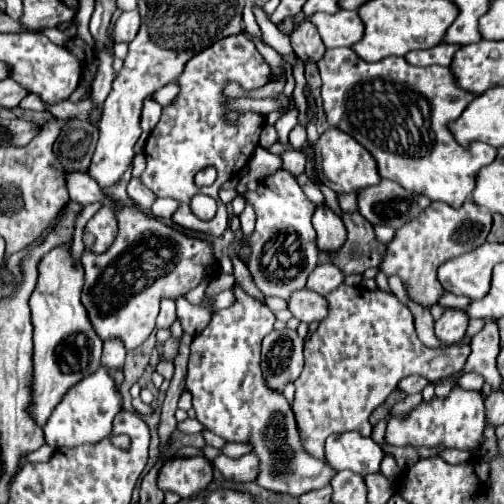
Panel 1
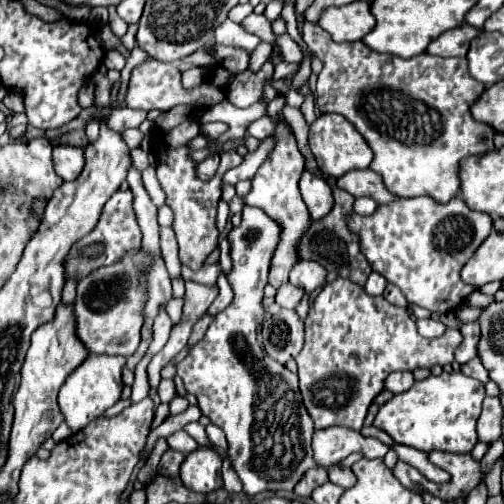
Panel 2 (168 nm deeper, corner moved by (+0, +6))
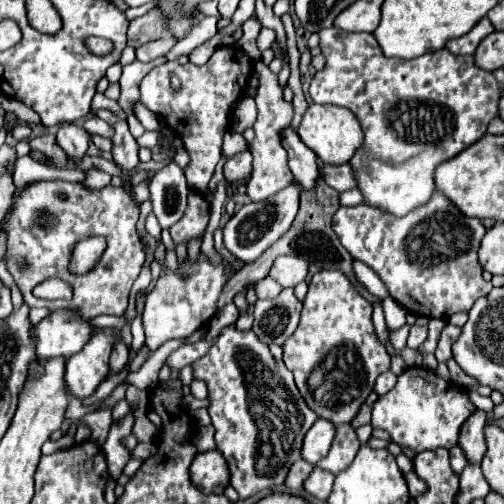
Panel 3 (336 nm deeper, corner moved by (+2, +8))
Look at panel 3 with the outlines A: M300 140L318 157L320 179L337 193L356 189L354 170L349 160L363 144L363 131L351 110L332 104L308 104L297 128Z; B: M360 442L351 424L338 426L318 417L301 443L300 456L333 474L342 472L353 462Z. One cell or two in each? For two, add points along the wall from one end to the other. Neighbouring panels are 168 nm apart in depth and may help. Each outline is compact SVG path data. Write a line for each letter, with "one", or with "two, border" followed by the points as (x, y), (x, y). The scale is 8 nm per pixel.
A: two, border (319, 160), (333, 164), (348, 163)
B: two, border (332, 423), (331, 426), (334, 433), (330, 445), (318, 464)

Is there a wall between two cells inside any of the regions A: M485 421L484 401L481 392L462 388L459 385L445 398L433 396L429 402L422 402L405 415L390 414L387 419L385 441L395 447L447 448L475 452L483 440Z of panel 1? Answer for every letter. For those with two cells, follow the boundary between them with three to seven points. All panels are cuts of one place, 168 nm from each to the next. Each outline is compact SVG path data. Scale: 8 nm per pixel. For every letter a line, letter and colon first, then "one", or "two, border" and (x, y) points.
A: one

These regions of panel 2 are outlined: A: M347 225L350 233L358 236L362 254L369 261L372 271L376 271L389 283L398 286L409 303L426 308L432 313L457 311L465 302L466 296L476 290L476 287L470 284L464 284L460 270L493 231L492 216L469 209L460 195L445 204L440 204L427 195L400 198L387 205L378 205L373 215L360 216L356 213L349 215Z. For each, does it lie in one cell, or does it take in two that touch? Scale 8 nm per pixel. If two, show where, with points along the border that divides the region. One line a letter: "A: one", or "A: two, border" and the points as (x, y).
A: one

